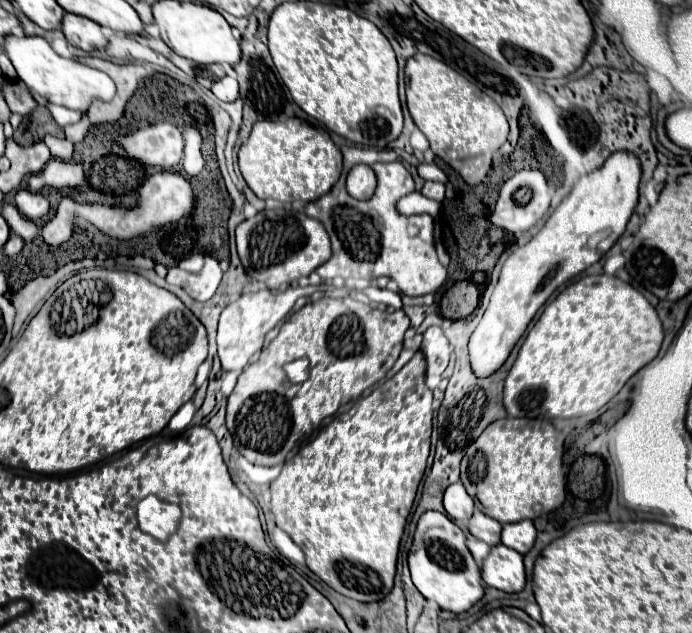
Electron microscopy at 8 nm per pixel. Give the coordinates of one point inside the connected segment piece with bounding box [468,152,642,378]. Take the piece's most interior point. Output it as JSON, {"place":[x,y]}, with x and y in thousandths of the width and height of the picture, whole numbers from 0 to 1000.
{"place":[854,344]}

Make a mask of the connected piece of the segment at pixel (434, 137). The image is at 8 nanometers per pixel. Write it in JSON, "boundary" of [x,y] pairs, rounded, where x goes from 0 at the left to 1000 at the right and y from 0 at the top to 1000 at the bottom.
{"boundary":[[[616,85],[595,88],[584,114],[590,174],[598,196],[618,218],[624,240],[650,259],[671,288],[688,294],[705,269],[711,243],[731,224],[734,193],[725,171],[647,101]]]}

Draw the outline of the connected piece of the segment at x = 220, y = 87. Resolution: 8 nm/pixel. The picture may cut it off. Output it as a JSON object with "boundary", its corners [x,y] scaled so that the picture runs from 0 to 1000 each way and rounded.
{"boundary":[[[329,120],[312,126],[303,142],[309,145],[312,155],[318,155],[324,161],[335,161],[344,152],[344,133],[341,133],[341,126],[332,126]]]}

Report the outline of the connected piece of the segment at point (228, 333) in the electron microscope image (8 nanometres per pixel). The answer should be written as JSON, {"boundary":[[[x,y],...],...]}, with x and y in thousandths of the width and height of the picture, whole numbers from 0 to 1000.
{"boundary":[[[416,452],[416,458],[393,464],[390,458],[373,458],[361,464],[350,464],[341,477],[329,480],[315,509],[315,562],[321,572],[321,585],[341,585],[350,588],[361,566],[379,550],[382,531],[387,521],[393,521],[425,483],[425,477],[434,468],[451,468],[457,458],[465,458],[465,452]]]}

